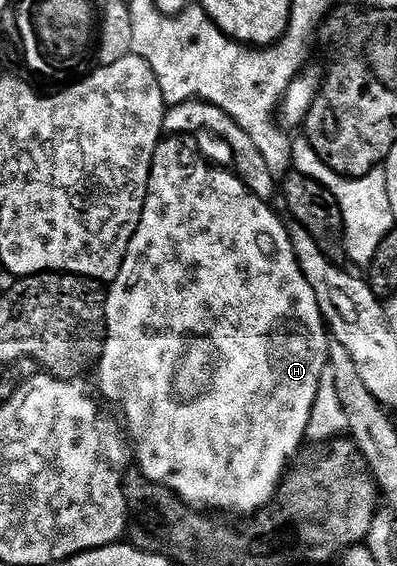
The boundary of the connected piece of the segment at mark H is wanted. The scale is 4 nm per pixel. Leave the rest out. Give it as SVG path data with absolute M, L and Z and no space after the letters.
M166 135L158 142L138 230L132 235L132 243L126 258L122 260L120 275L116 275L116 279L108 285L106 334L110 338L110 345L107 345L107 353L96 366L96 374L103 395L115 401L126 416L125 424L128 426L128 437L132 442L137 468L149 481L172 489L180 500L199 511L217 511L222 515L254 515L262 511L260 509L270 500L269 505L275 500L274 495L279 492L278 485L284 480L291 464L290 456L307 440L306 428L316 403L316 391L322 382L323 373L328 369L332 338L316 303L316 291L312 291L308 279L304 279L304 271L300 271L287 222L282 222L269 209L271 206L261 201L242 182L242 178L229 168L213 169L206 165L194 141L197 140L190 135Z

